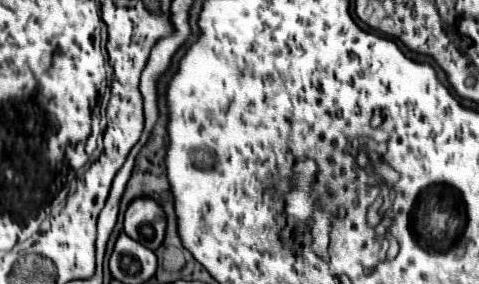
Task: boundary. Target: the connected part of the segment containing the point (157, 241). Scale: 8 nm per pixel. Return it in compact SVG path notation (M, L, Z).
M136 198L124 212L124 232L142 246L156 250L164 240L166 220L162 208L150 198Z

